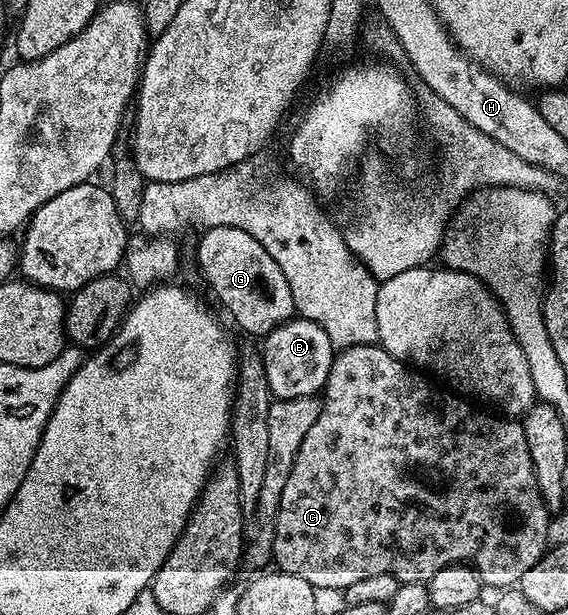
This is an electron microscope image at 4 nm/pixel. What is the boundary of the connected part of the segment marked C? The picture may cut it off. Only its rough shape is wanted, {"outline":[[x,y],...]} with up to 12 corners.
{"outline":[[335,355],[274,519],[316,590],[469,564],[551,513],[521,423]]}

